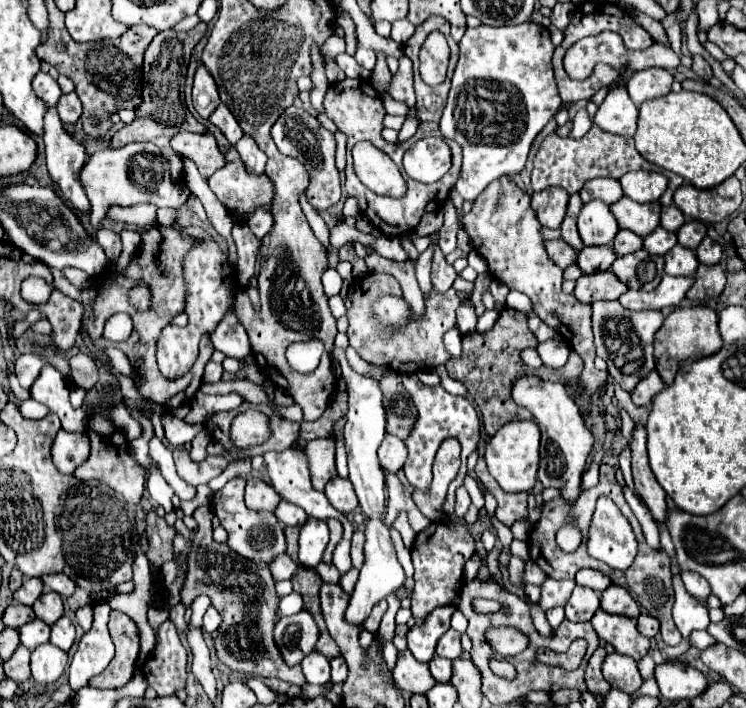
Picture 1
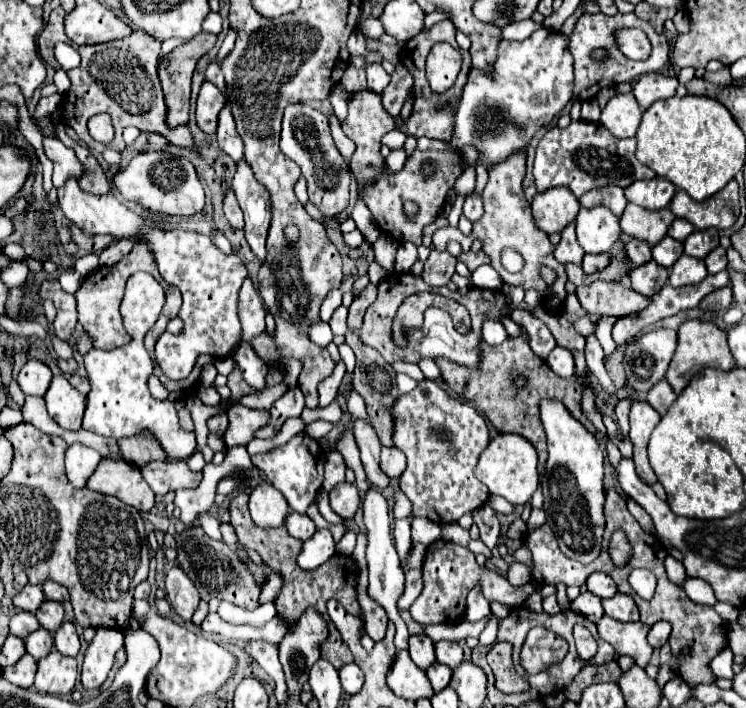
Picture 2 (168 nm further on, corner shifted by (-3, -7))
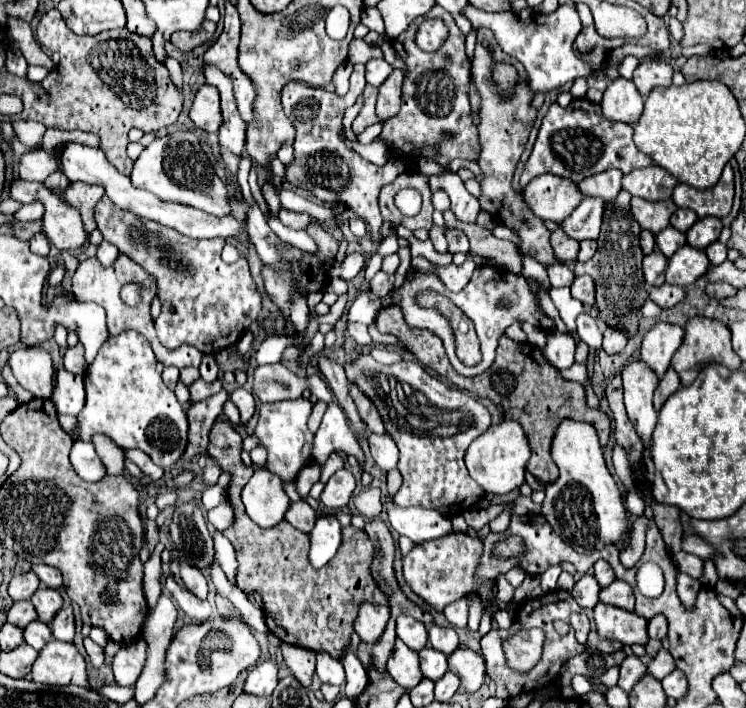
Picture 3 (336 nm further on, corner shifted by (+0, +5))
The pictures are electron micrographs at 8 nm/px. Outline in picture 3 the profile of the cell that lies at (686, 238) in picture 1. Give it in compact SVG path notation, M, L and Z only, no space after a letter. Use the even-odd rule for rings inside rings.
M706 216L706 218L698 220L698 222L694 222L694 226L686 232L686 238L688 238L690 246L694 246L698 250L704 250L708 244L718 240L720 230L722 230L720 218Z

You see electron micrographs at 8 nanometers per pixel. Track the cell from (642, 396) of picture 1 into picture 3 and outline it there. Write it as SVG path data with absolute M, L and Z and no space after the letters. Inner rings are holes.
M668 368L668 370L664 372L664 376L660 378L658 388L656 388L656 392L654 392L654 408L660 410L662 404L666 402L666 398L668 398L670 394L674 394L678 388L680 388L680 380L676 378L676 372L674 372L672 368Z

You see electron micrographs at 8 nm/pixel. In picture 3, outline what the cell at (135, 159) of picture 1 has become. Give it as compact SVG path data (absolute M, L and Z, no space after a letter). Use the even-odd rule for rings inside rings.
M178 132L168 134L152 144L148 144L138 160L134 162L130 180L136 188L144 188L152 192L154 196L170 202L182 202L188 206L194 206L198 210L204 210L212 216L228 216L228 192L224 182L214 174L206 154L198 146L198 136L194 132Z

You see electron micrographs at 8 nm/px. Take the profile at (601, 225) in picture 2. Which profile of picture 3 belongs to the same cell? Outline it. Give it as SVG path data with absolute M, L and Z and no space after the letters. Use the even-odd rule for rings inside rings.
M582 198L578 208L560 224L564 232L574 240L596 240L602 226L604 200L602 198Z

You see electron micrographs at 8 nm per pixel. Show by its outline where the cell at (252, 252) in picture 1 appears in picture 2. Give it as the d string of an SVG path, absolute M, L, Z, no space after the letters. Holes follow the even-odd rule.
M251 278L245 280L241 292L239 292L239 320L243 326L243 340L251 346L251 342L265 332L265 308L263 300L253 288Z

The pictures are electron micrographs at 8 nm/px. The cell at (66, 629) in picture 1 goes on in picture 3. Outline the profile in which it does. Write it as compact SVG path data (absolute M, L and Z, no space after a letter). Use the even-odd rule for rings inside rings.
M64 606L52 620L52 636L62 642L72 642L74 638L74 614L70 606Z

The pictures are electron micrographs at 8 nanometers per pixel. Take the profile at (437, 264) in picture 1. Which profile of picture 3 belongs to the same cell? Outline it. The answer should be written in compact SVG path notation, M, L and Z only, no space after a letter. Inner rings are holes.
M448 228L446 230L446 238L448 238L448 252L450 254L456 254L456 252L468 252L468 238L460 232L460 230L454 230L454 228Z

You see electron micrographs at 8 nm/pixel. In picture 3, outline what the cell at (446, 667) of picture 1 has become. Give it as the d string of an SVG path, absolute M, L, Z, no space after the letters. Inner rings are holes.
M426 646L418 654L420 654L420 668L422 668L424 678L436 682L440 676L444 676L444 672L448 670L448 662L442 652Z

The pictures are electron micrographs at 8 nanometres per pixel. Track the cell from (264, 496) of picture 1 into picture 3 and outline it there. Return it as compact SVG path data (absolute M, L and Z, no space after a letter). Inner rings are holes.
M266 468L254 470L254 476L242 490L242 502L248 516L262 528L278 524L290 506L290 498L282 488L282 480Z

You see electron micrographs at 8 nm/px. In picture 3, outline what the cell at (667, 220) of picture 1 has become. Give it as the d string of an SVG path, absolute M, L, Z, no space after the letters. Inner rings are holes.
M678 208L678 210L674 212L674 216L670 218L670 224L672 224L676 230L686 232L696 220L698 220L698 216L696 216L694 210L682 210L682 208Z

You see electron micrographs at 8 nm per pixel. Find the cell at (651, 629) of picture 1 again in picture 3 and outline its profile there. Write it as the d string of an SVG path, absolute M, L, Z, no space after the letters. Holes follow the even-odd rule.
M656 614L648 624L648 636L652 640L662 640L668 632L668 620L664 614Z

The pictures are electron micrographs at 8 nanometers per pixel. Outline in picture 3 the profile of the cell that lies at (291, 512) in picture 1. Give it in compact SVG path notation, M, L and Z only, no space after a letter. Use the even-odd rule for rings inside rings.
M292 502L288 512L286 512L286 520L302 532L310 532L314 528L316 514L314 514L314 510L310 508L308 502Z

